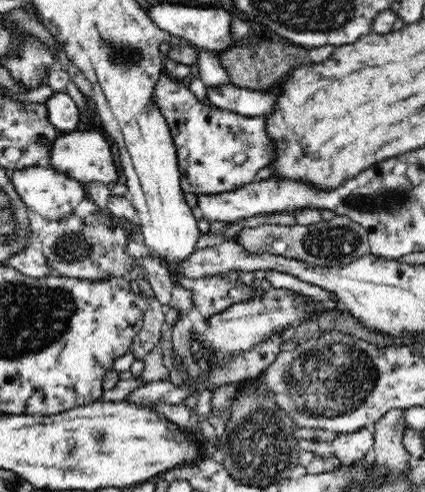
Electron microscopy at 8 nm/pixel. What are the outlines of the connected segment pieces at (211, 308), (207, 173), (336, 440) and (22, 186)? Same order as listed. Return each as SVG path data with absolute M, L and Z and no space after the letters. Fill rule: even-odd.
M222 276L204 277L196 279L192 286L192 302L194 307L198 308L204 319L210 320L214 314L222 314L224 308L230 308L238 298L238 290L240 290L240 281L224 282Z
M166 72L158 77L151 97L166 119L174 139L180 183L184 193L193 193L197 196L200 194L216 196L216 194L226 194L226 192L238 190L245 184L255 181L256 172L260 168L269 166L275 159L275 144L267 135L265 117L247 117L234 111L219 109L214 105L208 106L190 91L186 81L177 80Z
M364 427L354 432L338 433L331 440L331 448L334 450L335 459L338 458L344 466L350 466L371 456L373 442L372 428Z
M38 164L33 167L23 169L14 169L9 171L12 178L12 184L16 193L20 195L26 207L37 212L47 221L58 221L70 217L71 212L83 201L84 192L88 192L85 184L80 183L63 172L56 172L49 165Z

